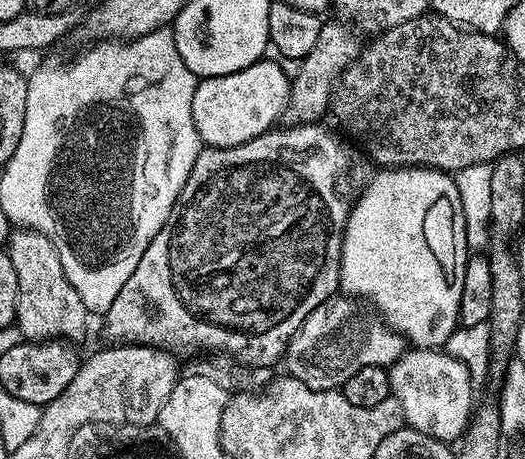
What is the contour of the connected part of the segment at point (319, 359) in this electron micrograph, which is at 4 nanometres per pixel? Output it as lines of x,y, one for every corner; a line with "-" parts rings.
336,293
328,301
324,301
300,325
300,329
290,338
290,344
286,347
284,356
285,374
290,375
296,381
302,381
308,385
308,389
317,391
336,391
352,377
352,373
360,373
360,369
369,367
389,368
391,363
397,362
404,352
404,340
398,332
393,331
385,319
378,314
373,306
367,305
357,297
351,297
345,293

